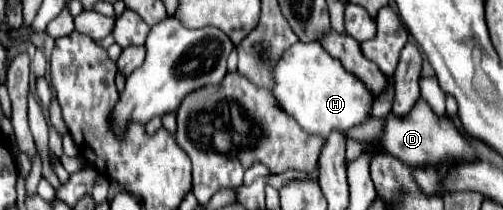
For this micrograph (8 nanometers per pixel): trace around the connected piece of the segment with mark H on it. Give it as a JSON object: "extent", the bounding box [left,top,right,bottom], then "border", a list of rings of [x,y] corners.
{"extent":[271,42,373,138],"border":[[[297,42],[295,46],[287,48],[283,52],[283,58],[275,64],[273,76],[275,86],[271,88],[271,94],[275,98],[275,104],[289,118],[295,118],[295,122],[307,134],[327,138],[327,134],[331,134],[333,130],[345,132],[369,118],[373,104],[371,92],[359,78],[345,72],[341,62],[333,58],[323,46],[319,46],[319,42]]]}

